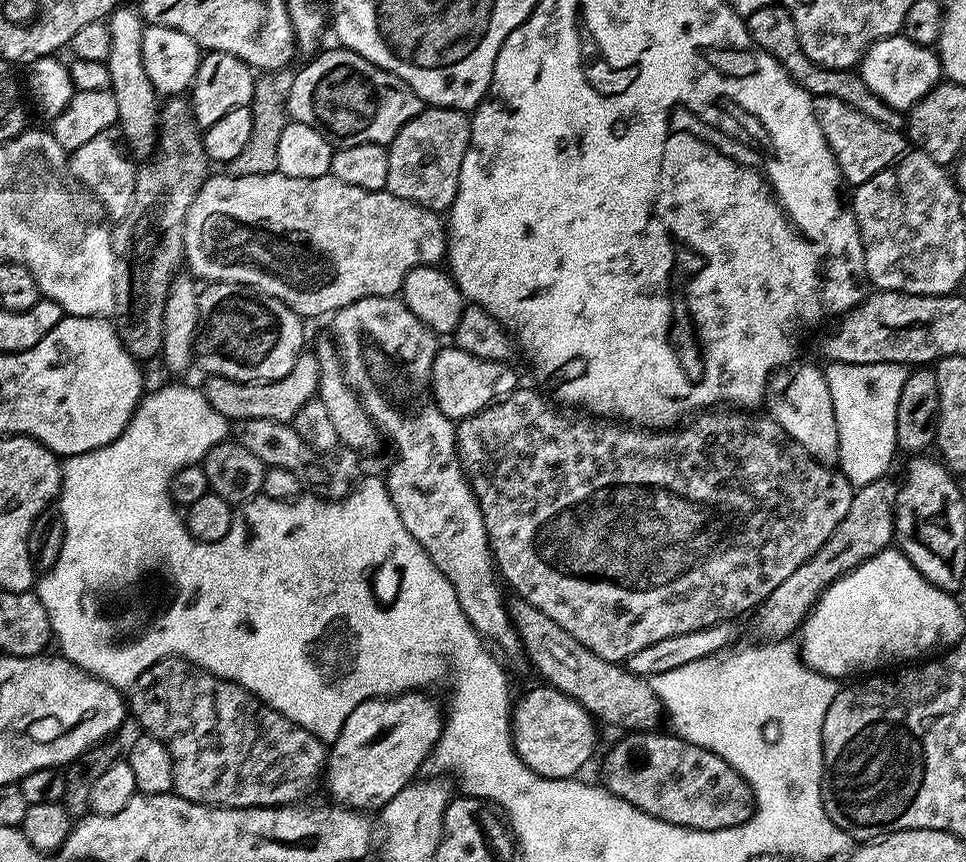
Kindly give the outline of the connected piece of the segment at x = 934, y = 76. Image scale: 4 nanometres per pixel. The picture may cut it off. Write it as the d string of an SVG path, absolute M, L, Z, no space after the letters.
M904 34L887 36L874 42L860 59L858 71L862 82L892 108L910 110L942 80L940 57L931 47L909 40Z

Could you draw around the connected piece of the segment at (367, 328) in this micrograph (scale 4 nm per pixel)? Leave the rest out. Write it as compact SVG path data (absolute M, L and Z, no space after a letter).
M367 296L358 302L350 302L350 306L339 308L331 320L331 335L334 337L336 351L340 353L344 376L377 429L392 443L392 448L396 451L396 461L388 468L386 483L394 502L394 510L398 510L398 518L402 518L402 526L406 526L406 530L414 534L430 562L434 562L434 566L442 570L450 586L454 586L454 594L458 594L458 606L462 606L462 614L466 614L470 626L474 626L474 630L483 638L490 655L501 662L521 659L520 635L512 625L506 600L504 604L505 589L493 561L492 550L488 547L486 522L456 452L456 424L448 420L442 410L438 410L436 399L432 397L432 367L438 351L436 333L431 332L421 320L414 318L403 299L391 296Z

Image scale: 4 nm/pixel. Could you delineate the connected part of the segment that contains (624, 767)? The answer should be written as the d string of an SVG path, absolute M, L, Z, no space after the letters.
M629 731L627 734L621 735L624 737L605 754L604 765L600 768L601 778L599 777L599 779L602 781L604 789L610 794L630 802L630 806L634 806L654 818L677 824L683 828L722 830L730 826L745 824L752 816L754 807L752 787L746 781L737 779L735 781L736 796L732 796L731 786L724 784L726 765L722 758L718 758L718 754L714 754L702 746L694 746L694 742L686 742L671 731L660 731Z

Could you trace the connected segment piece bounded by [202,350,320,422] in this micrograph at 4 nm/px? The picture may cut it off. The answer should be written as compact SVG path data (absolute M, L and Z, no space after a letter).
M315 351L301 352L294 370L277 380L231 380L225 376L203 377L202 391L206 402L225 416L229 422L239 422L250 418L270 418L290 422L312 400L317 399L320 390L320 367Z

